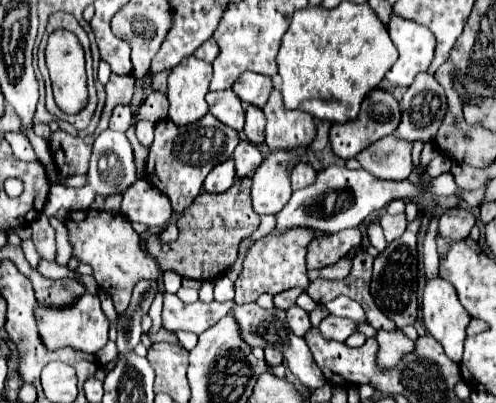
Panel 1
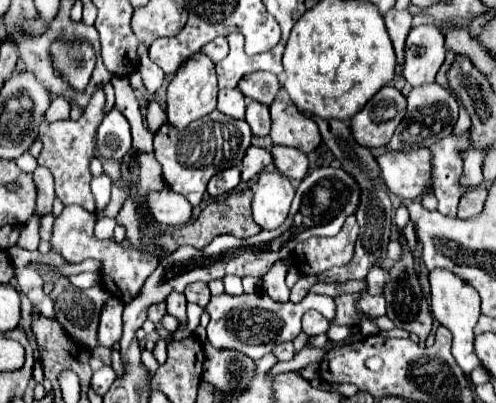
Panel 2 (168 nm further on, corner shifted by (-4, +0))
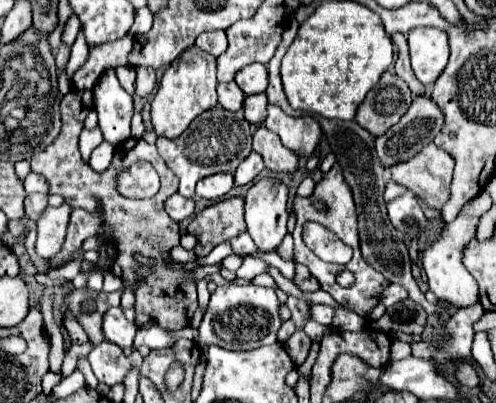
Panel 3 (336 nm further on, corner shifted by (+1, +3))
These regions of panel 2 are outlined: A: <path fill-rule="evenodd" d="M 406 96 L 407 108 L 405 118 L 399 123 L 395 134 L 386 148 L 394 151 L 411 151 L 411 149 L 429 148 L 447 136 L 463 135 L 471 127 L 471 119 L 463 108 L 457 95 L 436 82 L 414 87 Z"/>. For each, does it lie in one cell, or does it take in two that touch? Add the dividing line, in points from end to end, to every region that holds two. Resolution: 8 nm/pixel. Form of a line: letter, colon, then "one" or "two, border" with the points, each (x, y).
A: two, border (450, 94), (454, 97), (459, 109), (457, 119), (450, 130), (451, 133)

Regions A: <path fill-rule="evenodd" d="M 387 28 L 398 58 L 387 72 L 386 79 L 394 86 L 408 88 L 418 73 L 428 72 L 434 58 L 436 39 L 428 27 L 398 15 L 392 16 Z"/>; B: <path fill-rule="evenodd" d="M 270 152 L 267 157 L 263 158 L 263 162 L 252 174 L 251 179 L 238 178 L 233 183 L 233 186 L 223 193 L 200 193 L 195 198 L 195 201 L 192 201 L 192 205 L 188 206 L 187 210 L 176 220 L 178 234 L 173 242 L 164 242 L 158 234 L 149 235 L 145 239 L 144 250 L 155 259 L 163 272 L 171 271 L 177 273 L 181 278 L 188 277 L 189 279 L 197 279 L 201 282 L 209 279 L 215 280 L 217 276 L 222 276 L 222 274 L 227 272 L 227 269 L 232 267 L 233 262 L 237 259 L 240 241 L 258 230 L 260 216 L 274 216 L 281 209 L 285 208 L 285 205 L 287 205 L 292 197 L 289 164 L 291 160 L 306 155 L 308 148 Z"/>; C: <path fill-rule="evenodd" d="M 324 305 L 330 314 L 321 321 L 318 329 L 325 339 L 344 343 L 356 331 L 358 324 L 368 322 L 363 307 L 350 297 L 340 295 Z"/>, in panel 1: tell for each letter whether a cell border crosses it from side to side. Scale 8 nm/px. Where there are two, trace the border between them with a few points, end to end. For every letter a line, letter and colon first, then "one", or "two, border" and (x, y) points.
A: one
B: two, border (251, 177), (249, 191), (251, 206), (259, 216)
C: two, border (329, 314), (350, 318), (357, 324)

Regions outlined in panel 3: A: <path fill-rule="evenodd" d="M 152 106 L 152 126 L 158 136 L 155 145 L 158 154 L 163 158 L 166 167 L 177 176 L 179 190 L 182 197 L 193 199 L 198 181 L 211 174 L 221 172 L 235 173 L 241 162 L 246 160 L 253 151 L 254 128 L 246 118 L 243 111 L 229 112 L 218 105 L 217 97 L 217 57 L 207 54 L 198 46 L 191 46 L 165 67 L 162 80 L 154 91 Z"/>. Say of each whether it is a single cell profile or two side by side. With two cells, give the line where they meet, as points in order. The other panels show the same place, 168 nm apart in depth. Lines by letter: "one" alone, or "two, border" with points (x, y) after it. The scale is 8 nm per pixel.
A: two, border (217, 105), (200, 113), (175, 138), (162, 135), (158, 137)

